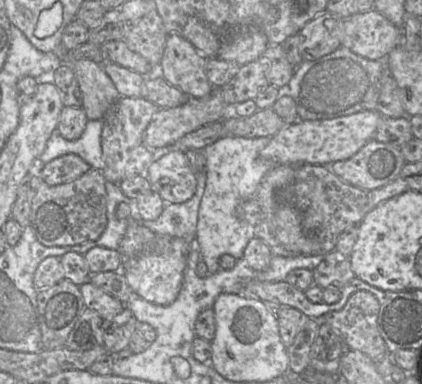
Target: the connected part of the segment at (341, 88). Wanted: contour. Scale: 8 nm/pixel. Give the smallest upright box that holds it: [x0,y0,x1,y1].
[284,46,382,121]

